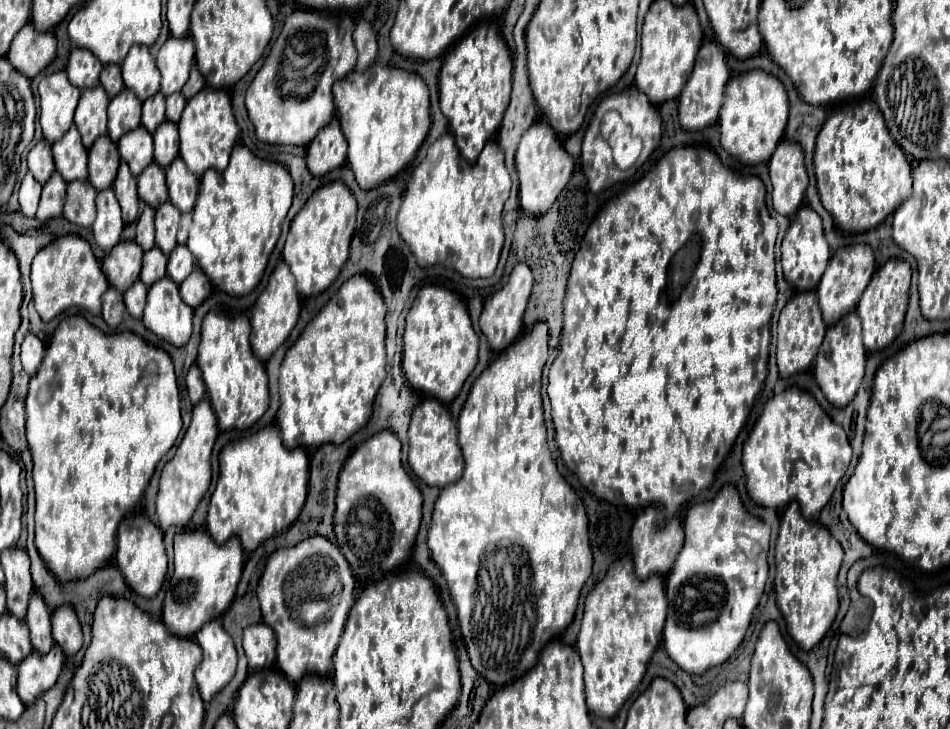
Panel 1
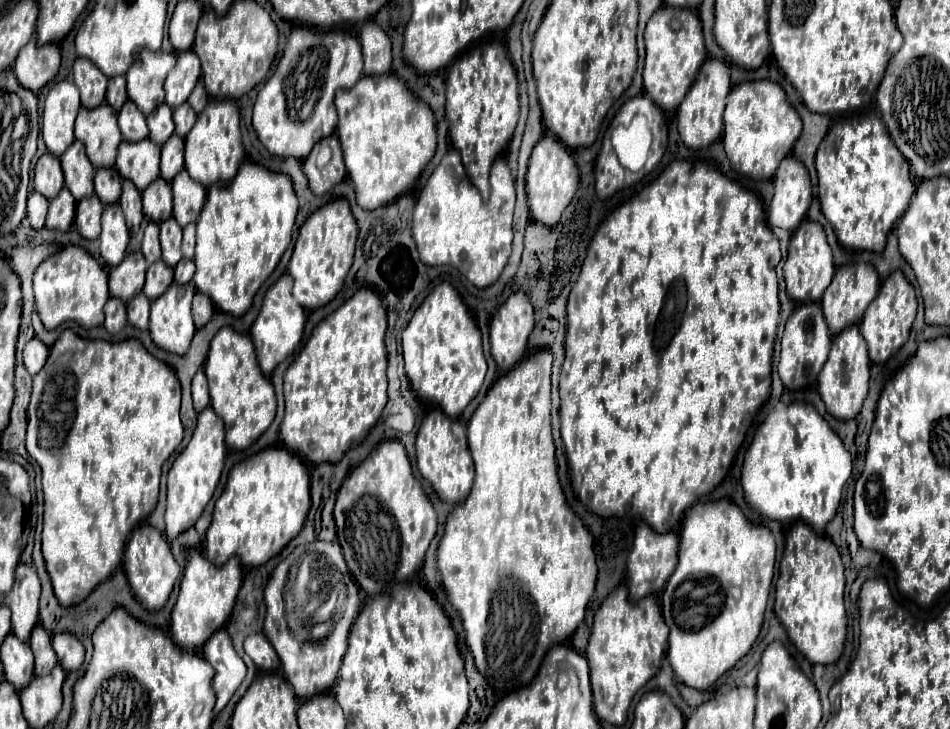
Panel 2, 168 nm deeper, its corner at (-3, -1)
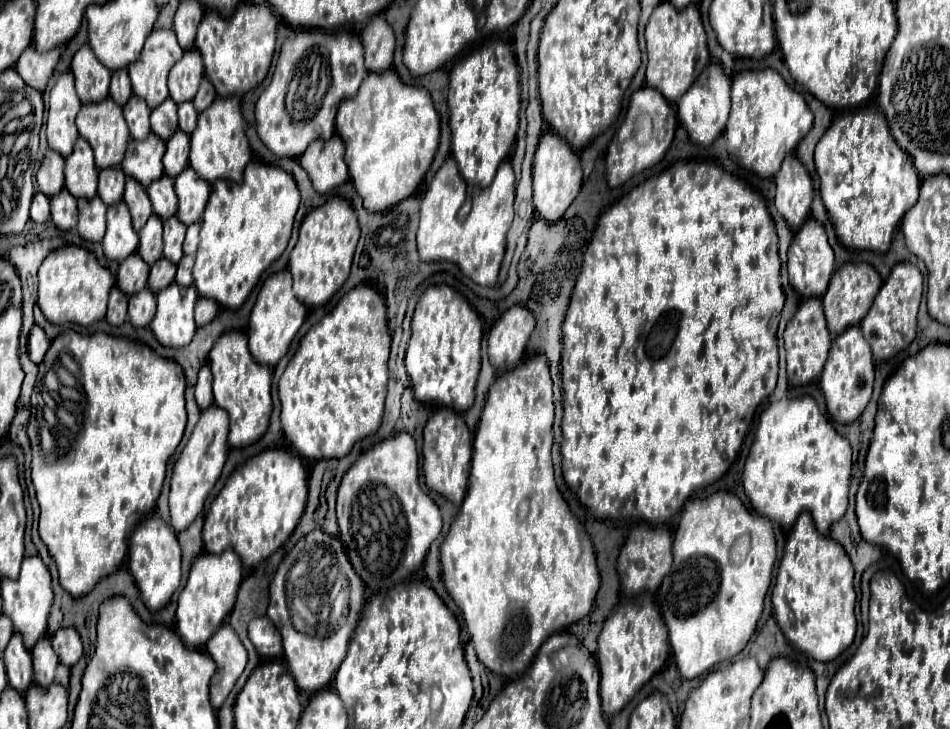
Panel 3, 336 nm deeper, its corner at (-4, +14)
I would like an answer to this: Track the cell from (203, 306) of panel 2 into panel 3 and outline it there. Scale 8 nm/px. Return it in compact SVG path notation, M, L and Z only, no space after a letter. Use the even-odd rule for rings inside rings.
M201 297L199 305L195 305L195 323L203 327L211 323L217 313L219 313L219 305L215 305L215 301L207 301L205 297Z

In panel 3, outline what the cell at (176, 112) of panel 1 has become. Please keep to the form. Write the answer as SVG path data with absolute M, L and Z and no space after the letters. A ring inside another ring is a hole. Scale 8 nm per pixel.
M191 101L179 105L179 129L181 131L187 131L189 135L195 131L197 127L197 111L193 107Z

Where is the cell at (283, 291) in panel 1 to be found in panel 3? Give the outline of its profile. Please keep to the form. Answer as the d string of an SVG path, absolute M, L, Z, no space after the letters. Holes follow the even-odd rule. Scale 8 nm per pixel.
M287 269L273 273L261 287L259 297L255 301L255 307L251 311L249 319L249 329L247 329L247 339L249 339L249 349L255 361L267 367L275 367L279 359L289 351L289 345L297 331L301 329L303 321L307 317L307 307L299 303L299 299L293 293L291 287L291 273Z

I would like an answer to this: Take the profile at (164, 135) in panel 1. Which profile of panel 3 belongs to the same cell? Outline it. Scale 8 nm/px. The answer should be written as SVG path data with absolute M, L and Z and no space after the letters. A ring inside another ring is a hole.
M177 131L167 141L167 151L163 157L165 173L167 177L175 179L187 165L189 165L189 135L183 131Z

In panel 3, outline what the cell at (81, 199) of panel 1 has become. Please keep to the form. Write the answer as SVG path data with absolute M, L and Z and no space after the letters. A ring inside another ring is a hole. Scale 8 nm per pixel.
M95 197L95 199L79 199L79 223L77 233L85 241L101 241L105 233L105 211L107 205Z

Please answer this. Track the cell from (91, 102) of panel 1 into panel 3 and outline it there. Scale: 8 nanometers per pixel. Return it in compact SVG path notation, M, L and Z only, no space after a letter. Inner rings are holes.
M107 99L83 105L77 117L77 129L79 135L93 147L97 169L121 169L131 135L121 107L115 105L115 101Z

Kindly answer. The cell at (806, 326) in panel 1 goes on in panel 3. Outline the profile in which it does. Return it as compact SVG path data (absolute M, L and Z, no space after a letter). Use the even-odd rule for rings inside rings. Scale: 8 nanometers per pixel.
M817 297L805 299L799 305L797 313L787 323L783 339L785 339L785 351L787 351L787 377L789 377L789 383L799 387L799 385L807 385L807 383L815 381L823 371L823 365L827 361L827 353L829 353L829 347L831 347L831 335L829 335L825 317L823 317L823 305Z

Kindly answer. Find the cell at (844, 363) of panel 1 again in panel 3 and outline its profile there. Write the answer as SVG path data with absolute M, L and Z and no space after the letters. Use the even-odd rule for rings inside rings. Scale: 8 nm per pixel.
M861 327L847 329L843 337L835 337L831 343L831 353L825 363L823 375L821 375L821 389L827 399L827 411L837 423L853 423L857 417L865 411L871 393L873 393L873 377L875 377L875 365L871 347L867 345Z

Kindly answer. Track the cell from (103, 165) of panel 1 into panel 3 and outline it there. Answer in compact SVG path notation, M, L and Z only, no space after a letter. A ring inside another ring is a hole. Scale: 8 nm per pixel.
M105 169L99 173L99 199L105 205L115 205L123 199L125 173L121 169Z

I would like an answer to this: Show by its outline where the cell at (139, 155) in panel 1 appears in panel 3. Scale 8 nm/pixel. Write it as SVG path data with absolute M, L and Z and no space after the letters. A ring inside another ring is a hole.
M153 133L143 141L131 141L131 149L123 161L125 175L139 181L143 187L149 187L153 181L165 175L163 171L163 153L165 141L155 137Z

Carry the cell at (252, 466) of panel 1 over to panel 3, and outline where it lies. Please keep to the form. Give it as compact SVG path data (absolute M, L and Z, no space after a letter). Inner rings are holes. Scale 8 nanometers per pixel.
M267 449L237 467L211 503L203 525L205 551L223 553L231 547L245 567L255 567L289 539L305 503L307 477L301 459L283 449Z

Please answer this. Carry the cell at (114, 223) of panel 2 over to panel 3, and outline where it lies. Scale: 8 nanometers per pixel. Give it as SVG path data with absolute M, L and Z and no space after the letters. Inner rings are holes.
M117 203L107 209L107 233L103 237L103 251L107 259L123 261L139 247L139 237L133 231L127 205Z

